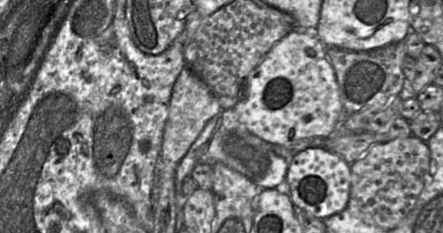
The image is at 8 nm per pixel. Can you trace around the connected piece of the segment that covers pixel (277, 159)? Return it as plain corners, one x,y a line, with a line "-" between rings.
233,108
221,109
221,111
216,116
208,121
198,138
189,148
187,154
180,161
176,170
177,194
181,194
181,184
185,178
191,177
191,173
195,166
199,164
213,166
217,163
224,164
227,167
241,173
262,190
275,189
279,184
286,180
289,161
277,155
273,151
272,146
280,145
270,145
250,133
247,128
239,121
238,114
234,111

